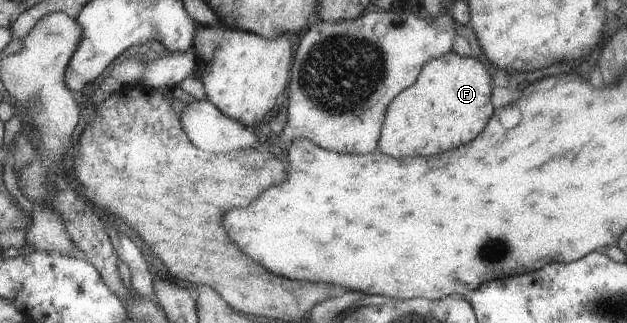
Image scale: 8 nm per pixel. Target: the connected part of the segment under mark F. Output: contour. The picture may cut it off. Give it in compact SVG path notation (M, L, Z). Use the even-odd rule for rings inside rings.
M452 51L431 58L422 64L419 75L414 83L400 91L386 110L383 128L380 133L379 151L395 159L406 157L429 157L439 155L442 151L459 147L472 140L491 118L490 76L486 68L475 57L462 57Z

